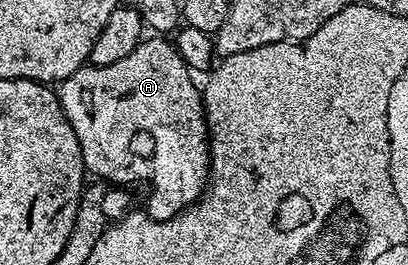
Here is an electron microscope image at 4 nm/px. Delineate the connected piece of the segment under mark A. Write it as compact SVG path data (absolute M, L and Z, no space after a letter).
M152 35L147 39L141 40L140 45L134 47L134 51L130 51L130 55L126 55L126 59L118 59L118 63L110 63L109 65L85 64L84 68L74 71L74 75L70 75L64 81L59 82L58 85L60 106L64 108L64 114L70 123L70 127L74 127L74 135L78 135L78 143L82 147L85 170L91 176L92 173L96 176L93 178L99 179L104 183L113 181L116 185L132 185L135 181L145 181L152 188L152 194L148 197L146 212L155 221L162 221L166 216L166 210L164 210L164 185L200 185L199 187L204 187L208 184L210 176L208 122L204 120L204 102L201 90L198 85L196 89L195 83L192 82L192 77L194 77L193 70L188 68L187 63L182 59L182 55L178 55L175 44L163 36Z

